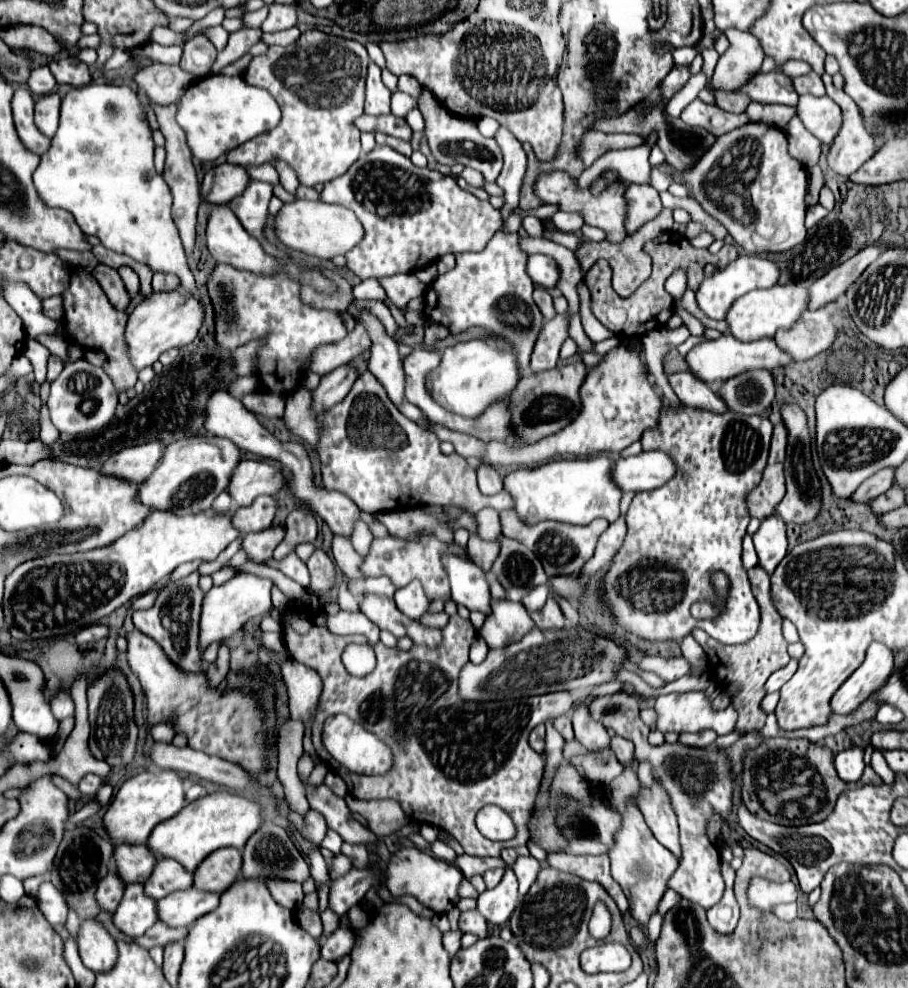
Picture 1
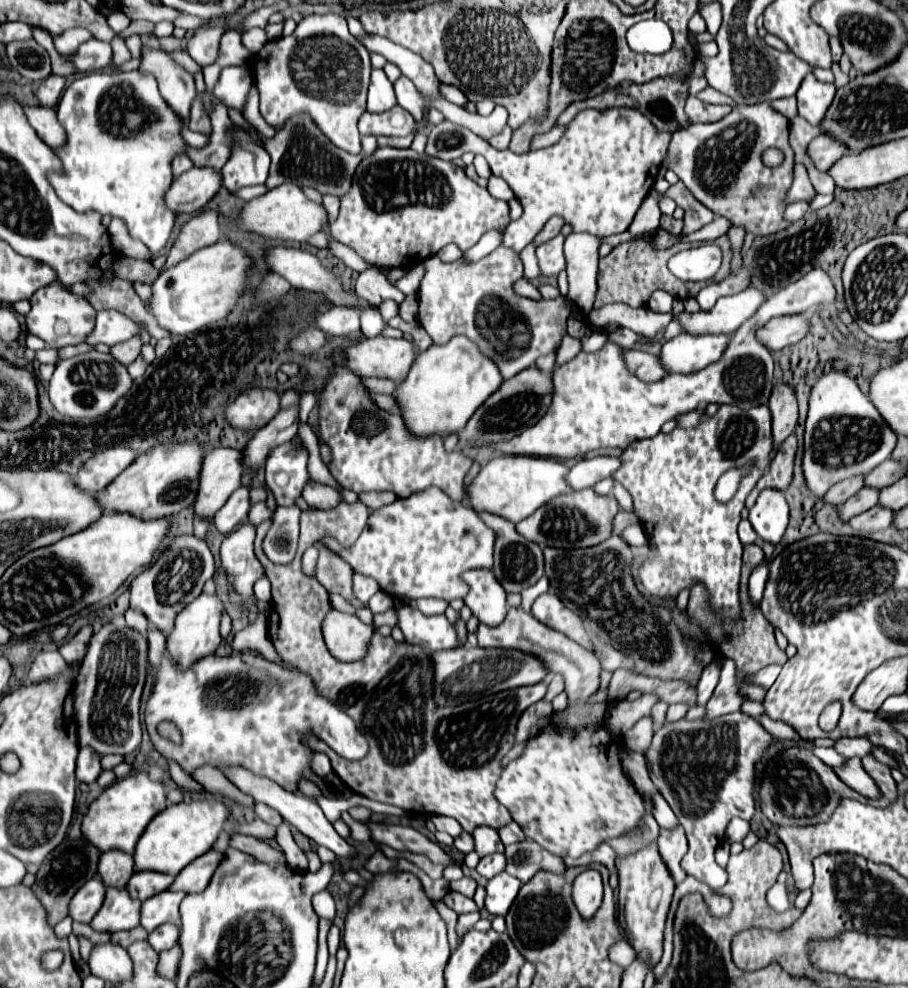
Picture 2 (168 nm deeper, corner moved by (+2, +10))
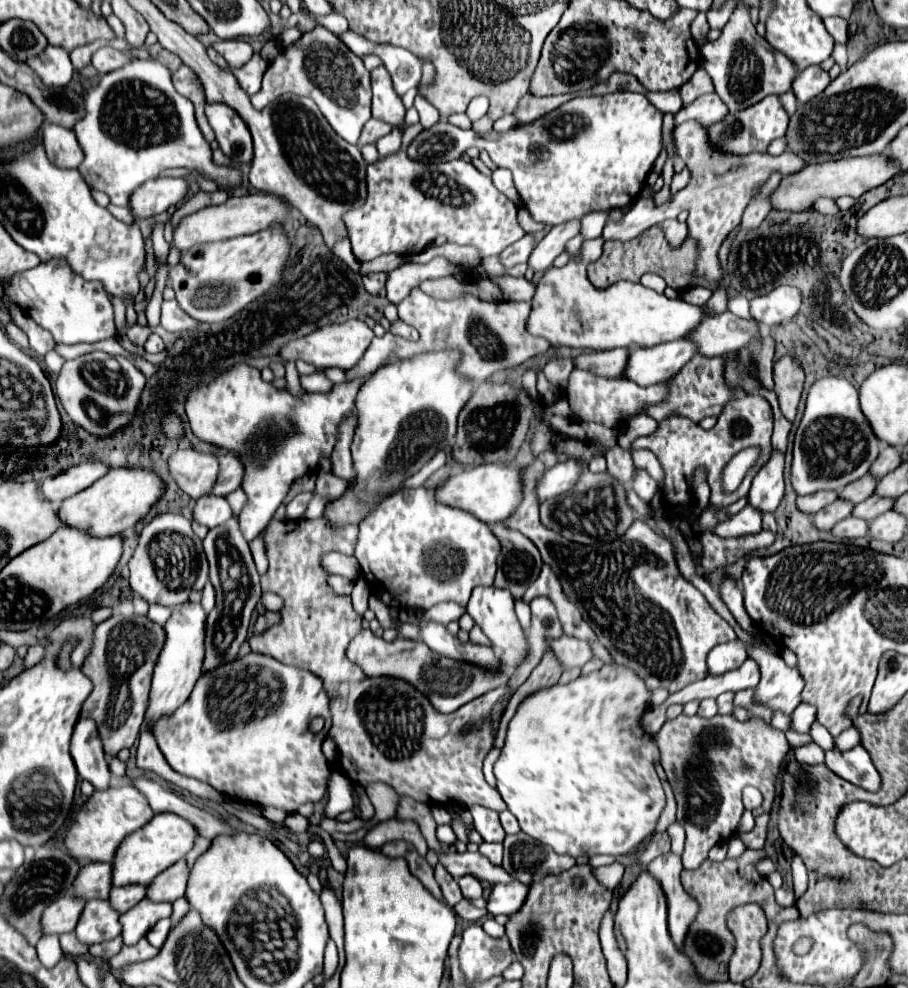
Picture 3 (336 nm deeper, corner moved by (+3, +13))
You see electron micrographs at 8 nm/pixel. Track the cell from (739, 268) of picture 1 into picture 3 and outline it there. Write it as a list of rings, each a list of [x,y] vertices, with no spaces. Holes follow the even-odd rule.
[[[690,288],[690,290],[686,290],[686,292],[682,294],[682,298],[684,298],[686,302],[698,304],[698,306],[704,306],[710,296],[712,296],[712,292],[706,290],[706,288]]]

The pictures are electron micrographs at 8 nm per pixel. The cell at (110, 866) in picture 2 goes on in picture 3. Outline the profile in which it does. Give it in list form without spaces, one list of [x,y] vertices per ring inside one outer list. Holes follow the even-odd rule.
[[[90,862],[82,866],[78,880],[74,882],[78,898],[106,900],[112,890],[112,864],[108,862]]]

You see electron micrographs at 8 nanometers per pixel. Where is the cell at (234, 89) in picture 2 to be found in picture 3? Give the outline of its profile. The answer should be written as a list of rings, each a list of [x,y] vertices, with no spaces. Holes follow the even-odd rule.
[[[222,40],[222,42],[214,44],[214,48],[226,58],[230,70],[242,68],[250,60],[250,56],[254,54],[252,46],[242,40]]]

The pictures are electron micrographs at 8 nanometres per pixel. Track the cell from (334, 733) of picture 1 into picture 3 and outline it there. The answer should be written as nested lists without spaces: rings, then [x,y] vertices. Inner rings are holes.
[[[250,652],[202,674],[190,698],[172,714],[158,718],[152,732],[166,762],[178,774],[206,782],[220,794],[238,802],[296,812],[298,806],[306,802],[320,802],[326,794],[330,768],[328,760],[322,754],[322,742],[328,730],[330,708],[322,680],[318,680],[318,676],[312,672],[300,670],[296,666],[286,666],[272,656]],[[316,716],[322,716],[326,720],[320,734],[312,734],[308,730],[308,722]]]

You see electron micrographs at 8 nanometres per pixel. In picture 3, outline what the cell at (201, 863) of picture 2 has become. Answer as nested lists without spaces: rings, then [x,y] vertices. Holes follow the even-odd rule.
[[[180,860],[152,880],[150,892],[146,892],[146,896],[154,902],[174,902],[184,896],[188,878],[190,868],[186,866],[186,860]]]

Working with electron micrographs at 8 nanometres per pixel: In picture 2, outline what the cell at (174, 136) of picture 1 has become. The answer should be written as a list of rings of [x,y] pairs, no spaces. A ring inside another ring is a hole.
[[[141,47],[141,71],[153,73],[163,99],[177,111],[181,119],[189,119],[189,107],[195,97],[195,83],[167,51]]]

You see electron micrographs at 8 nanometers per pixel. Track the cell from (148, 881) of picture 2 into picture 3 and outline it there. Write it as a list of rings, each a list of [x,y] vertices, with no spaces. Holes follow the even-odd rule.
[[[126,884],[120,888],[112,888],[110,902],[114,904],[114,908],[118,908],[118,912],[126,912],[146,896],[146,890],[148,884]]]

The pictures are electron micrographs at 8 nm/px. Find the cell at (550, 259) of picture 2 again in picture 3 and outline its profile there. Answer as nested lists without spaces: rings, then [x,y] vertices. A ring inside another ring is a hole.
[[[560,224],[560,226],[554,226],[544,236],[544,240],[538,242],[538,246],[534,248],[534,252],[530,254],[528,266],[534,268],[536,272],[548,270],[552,266],[554,258],[564,252],[564,244],[570,238],[574,238],[578,232],[580,232],[580,226],[578,224]]]

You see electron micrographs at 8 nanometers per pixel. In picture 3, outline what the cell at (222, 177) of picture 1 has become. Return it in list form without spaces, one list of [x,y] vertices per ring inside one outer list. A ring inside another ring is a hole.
[[[158,178],[148,180],[132,196],[132,212],[138,218],[162,214],[178,206],[188,194],[188,184],[184,178]]]

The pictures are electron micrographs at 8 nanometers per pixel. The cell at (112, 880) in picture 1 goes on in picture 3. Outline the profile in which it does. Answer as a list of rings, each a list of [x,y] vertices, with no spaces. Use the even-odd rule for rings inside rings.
[[[74,894],[62,896],[62,900],[56,900],[54,904],[50,904],[46,908],[46,912],[42,914],[44,934],[72,932],[82,916],[84,906],[86,906],[86,900],[82,900]]]

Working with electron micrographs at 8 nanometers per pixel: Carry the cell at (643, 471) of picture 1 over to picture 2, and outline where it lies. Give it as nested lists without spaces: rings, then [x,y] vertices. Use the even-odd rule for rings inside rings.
[[[593,457],[593,459],[577,461],[567,473],[567,485],[573,491],[593,487],[599,479],[611,477],[619,465],[621,461],[615,457]]]

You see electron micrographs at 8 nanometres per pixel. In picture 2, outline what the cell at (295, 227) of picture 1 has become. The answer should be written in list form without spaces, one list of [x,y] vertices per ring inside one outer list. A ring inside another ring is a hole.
[[[283,183],[261,197],[247,201],[239,213],[239,229],[247,233],[257,233],[267,239],[279,239],[289,243],[305,243],[311,235],[321,231],[321,225],[327,223],[327,211],[323,205],[315,205],[305,197],[301,187],[295,183]]]

